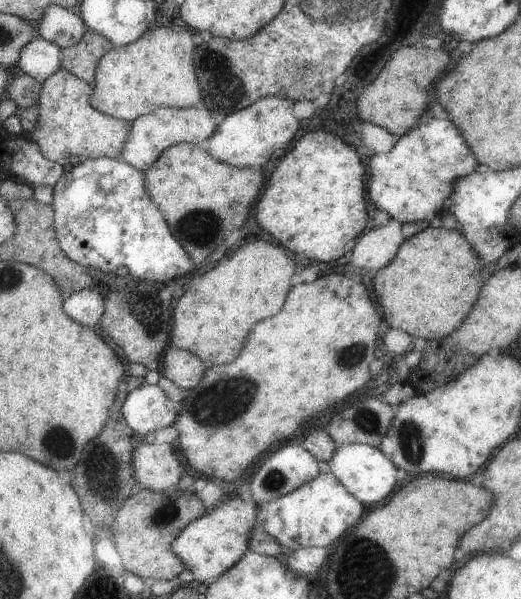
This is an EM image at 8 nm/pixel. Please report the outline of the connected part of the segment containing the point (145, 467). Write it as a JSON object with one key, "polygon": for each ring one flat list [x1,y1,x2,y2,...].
{"polygon":[[142,442,132,454,136,481,143,488,167,491,175,486,183,474,183,464,171,443]]}

